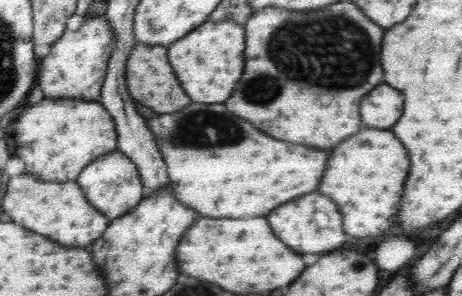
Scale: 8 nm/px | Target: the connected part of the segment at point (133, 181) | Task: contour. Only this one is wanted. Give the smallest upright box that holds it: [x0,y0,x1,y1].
[76,149,146,221]

